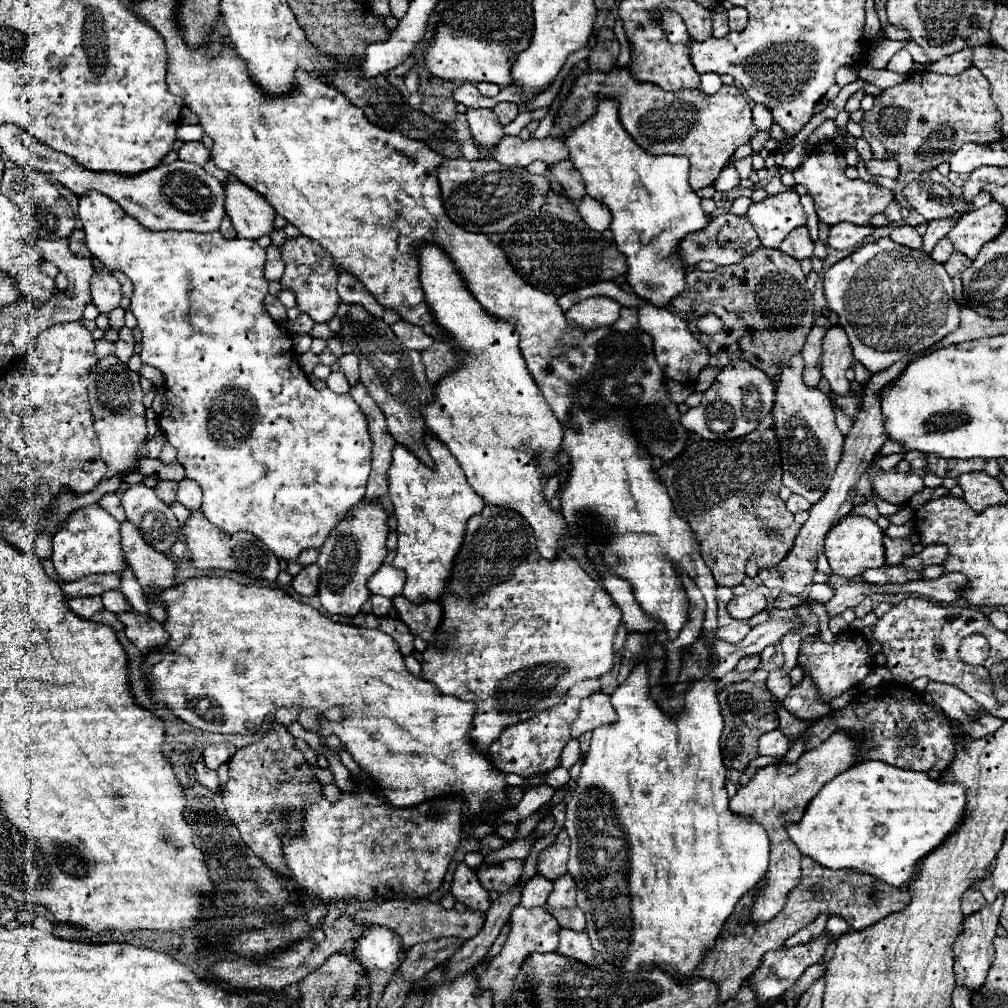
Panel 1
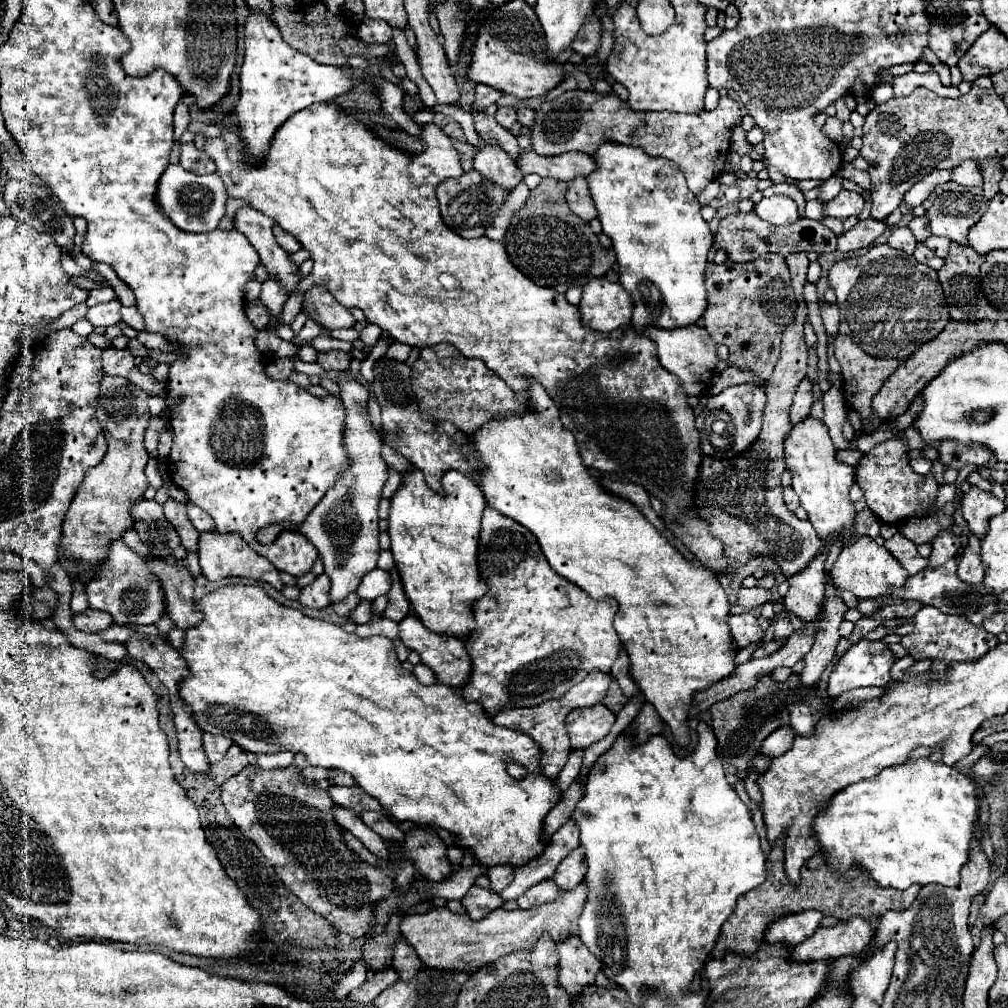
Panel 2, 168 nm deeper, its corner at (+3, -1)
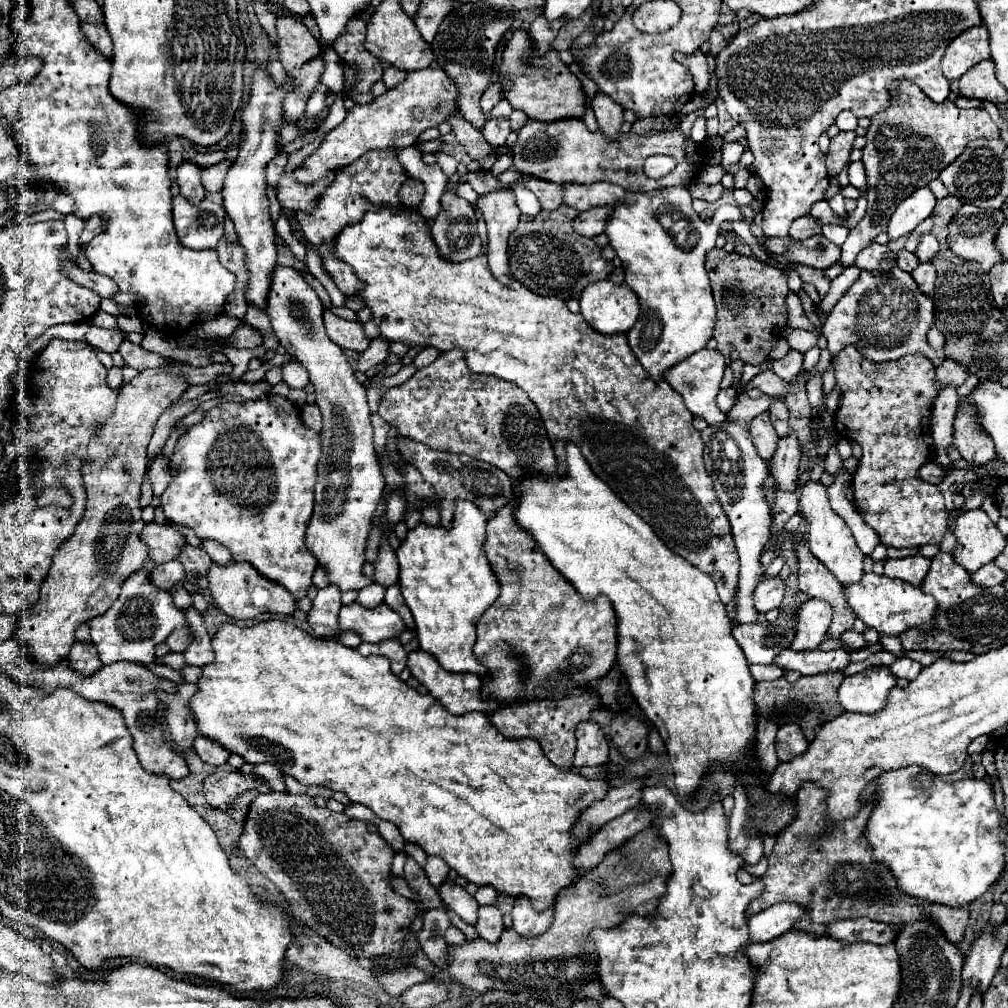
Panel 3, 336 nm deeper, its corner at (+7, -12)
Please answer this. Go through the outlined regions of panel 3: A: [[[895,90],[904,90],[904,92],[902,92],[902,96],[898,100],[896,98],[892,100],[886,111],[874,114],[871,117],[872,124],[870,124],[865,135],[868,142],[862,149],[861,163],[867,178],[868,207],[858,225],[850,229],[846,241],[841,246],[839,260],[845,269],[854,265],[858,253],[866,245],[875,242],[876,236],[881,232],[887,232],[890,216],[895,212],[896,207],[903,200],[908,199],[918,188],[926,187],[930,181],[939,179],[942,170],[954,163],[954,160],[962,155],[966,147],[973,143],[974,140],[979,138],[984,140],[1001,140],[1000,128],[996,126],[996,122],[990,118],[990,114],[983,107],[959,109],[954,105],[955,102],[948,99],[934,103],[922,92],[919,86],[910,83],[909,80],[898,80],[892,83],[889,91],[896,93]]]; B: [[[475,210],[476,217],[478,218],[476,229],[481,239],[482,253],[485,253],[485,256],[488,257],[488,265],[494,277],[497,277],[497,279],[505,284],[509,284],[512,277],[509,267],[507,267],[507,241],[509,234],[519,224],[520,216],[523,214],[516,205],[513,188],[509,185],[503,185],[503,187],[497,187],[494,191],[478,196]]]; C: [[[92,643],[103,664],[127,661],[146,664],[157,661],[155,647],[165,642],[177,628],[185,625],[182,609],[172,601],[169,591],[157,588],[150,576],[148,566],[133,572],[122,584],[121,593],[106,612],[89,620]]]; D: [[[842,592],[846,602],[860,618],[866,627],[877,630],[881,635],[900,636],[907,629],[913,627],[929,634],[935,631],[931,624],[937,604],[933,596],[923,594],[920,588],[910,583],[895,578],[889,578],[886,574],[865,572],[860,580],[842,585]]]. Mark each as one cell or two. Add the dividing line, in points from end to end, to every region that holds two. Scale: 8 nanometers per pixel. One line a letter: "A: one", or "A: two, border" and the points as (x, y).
A: one
B: two, border (475, 208), (481, 213), (487, 229), (486, 253)
C: one
D: one

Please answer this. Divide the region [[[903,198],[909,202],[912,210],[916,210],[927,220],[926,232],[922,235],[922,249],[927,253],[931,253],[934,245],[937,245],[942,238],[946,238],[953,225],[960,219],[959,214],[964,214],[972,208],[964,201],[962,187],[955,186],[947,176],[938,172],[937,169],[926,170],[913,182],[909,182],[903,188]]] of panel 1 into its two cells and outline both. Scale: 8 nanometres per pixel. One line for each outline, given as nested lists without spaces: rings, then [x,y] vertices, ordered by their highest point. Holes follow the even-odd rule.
[[[937,169],[926,170],[909,182],[903,188],[903,198],[927,221],[952,218],[972,208],[964,201],[962,187],[955,186]]]
[[[954,215],[952,218],[935,219],[927,221],[927,229],[922,235],[923,251],[931,253],[934,245],[937,245],[942,238],[946,238],[953,225],[960,219],[959,215]]]

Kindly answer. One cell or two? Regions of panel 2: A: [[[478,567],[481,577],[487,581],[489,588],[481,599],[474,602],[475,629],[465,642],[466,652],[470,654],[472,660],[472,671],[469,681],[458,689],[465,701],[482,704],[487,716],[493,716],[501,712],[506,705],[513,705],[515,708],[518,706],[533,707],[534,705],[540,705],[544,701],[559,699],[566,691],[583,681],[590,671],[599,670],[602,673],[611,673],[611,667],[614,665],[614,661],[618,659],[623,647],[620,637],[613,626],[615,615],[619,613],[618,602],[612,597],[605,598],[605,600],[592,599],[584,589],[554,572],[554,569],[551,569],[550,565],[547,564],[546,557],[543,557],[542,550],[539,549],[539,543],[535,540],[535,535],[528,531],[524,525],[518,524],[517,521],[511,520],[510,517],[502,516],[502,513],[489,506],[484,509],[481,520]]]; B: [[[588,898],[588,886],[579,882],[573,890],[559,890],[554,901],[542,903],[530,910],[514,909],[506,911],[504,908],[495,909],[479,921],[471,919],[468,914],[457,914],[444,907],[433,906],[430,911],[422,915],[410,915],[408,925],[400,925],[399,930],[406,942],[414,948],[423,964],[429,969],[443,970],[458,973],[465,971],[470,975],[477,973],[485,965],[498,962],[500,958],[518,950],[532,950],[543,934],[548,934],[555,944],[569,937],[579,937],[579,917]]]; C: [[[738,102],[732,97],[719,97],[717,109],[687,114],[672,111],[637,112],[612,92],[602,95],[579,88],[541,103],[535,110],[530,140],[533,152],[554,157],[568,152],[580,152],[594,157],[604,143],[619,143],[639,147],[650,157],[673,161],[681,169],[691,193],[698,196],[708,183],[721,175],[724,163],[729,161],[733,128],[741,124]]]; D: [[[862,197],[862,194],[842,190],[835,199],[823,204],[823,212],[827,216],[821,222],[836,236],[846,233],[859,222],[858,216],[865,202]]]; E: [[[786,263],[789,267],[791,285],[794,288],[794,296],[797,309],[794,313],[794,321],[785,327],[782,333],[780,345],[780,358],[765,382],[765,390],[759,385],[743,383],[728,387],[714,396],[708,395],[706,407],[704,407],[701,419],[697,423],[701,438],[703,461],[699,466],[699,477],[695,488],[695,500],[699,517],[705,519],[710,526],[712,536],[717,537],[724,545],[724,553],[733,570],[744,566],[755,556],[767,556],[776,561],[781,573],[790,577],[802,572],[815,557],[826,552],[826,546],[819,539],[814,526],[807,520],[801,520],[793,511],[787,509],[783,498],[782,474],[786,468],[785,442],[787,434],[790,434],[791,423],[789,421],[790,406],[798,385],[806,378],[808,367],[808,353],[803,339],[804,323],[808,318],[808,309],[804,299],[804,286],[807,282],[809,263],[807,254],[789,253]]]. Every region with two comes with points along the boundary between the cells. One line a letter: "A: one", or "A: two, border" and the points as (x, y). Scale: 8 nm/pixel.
A: one
B: one
C: one
D: two, border (827, 216), (846, 218), (852, 215), (857, 218)
E: two, border (765, 390), (766, 402), (762, 411), (761, 428), (749, 448), (733, 457), (703, 456)

